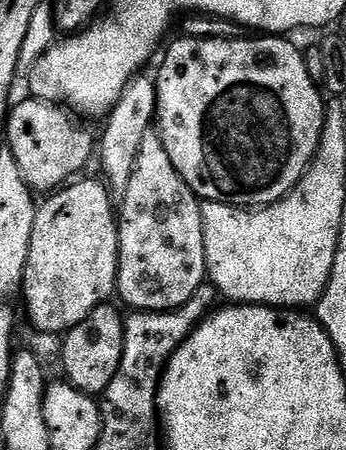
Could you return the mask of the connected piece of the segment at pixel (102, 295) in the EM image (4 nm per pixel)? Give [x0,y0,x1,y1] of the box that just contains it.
[20,179,116,334]

